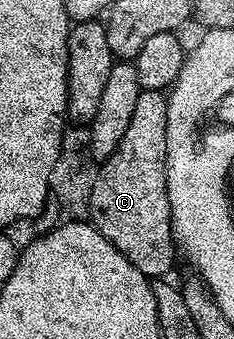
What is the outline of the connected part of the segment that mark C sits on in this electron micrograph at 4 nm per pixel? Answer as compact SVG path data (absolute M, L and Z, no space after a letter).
M141 90L134 116L130 116L130 124L118 148L110 152L105 162L99 163L96 179L92 182L92 191L88 194L88 210L90 221L138 272L142 272L150 280L160 280L172 270L178 259L178 247L172 237L172 217L170 216L170 200L168 199L168 181L166 172L166 108L168 99L158 90Z

